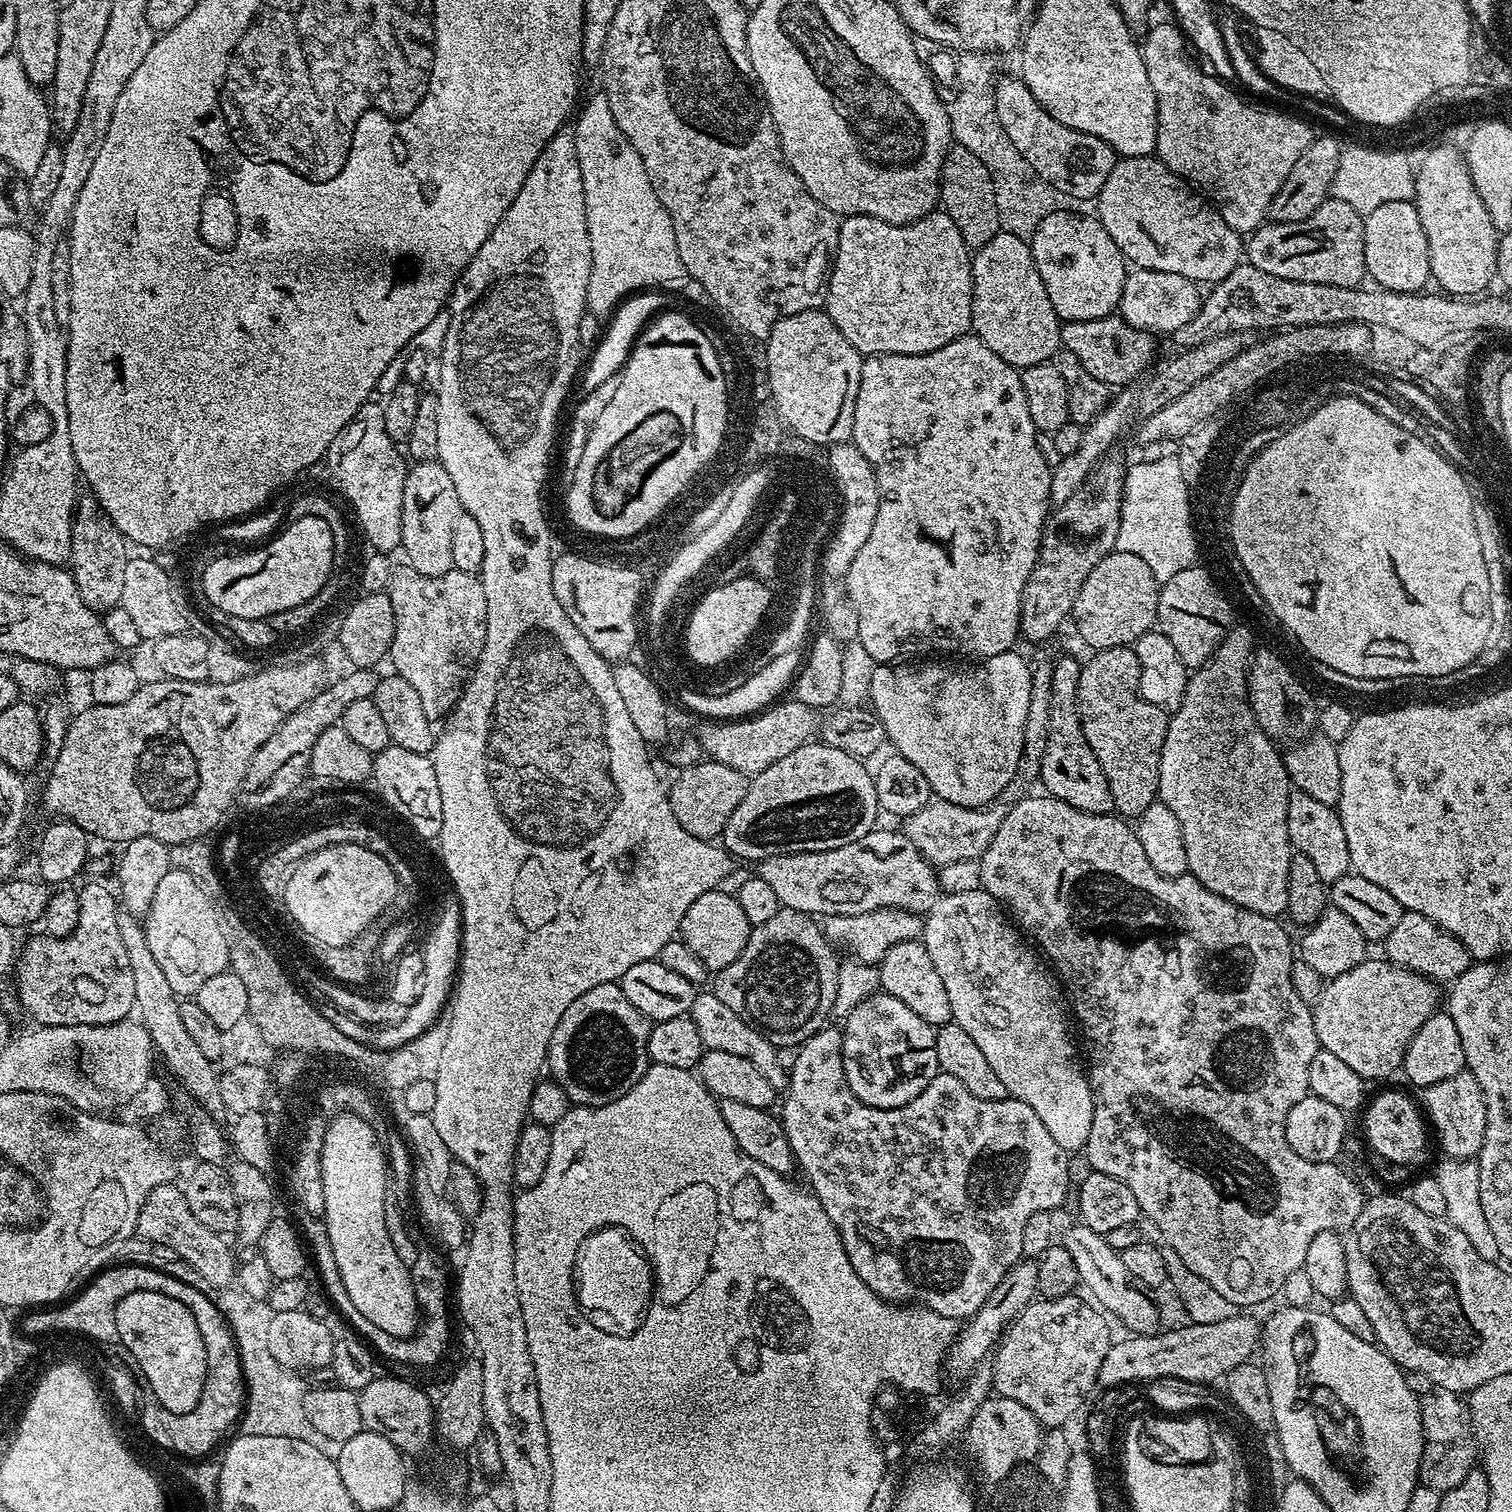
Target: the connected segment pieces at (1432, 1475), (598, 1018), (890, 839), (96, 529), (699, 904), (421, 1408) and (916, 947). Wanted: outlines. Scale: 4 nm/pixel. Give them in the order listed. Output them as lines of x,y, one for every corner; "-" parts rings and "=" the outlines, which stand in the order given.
1433,1387
1419,1401
1424,1436
1423,1460
1419,1463
1420,1484
1443,1494
1458,1486
1475,1469
1480,1456
1479,1443
1470,1410
1459,1393
=
619,983
594,986
582,998
574,998
566,1006
566,1014
558,1018
548,1047
547,1071
566,1090
569,1105
606,1106
638,1086
642,1074
646,1074
651,1029
650,1021
630,1006
=
903,831
867,832
858,842
849,842
846,846
838,846
838,850
822,850
821,852
784,852
780,856
771,856
759,861
754,872
767,882
774,894
778,894
778,902
785,908
793,908
806,912
816,918
830,915
858,915
879,908
899,908
905,902
904,884
920,884
924,880
926,861
904,836
=
91,494
81,495
76,502
76,514
72,517
72,554
70,571
82,594
82,602
90,610
105,614
122,598
122,586
126,575
126,562
130,559
129,541
114,526
114,522
102,510
96,497
=
717,890
702,894
686,910
686,918
682,918
679,939
684,941
698,958
702,958
704,967
709,970
719,970
730,966
742,954
746,942
750,938
753,924
748,921
746,914
742,914
742,906
738,906
735,895
731,891
=
380,1374
358,1395
358,1410
362,1410
362,1422
367,1431
382,1434
382,1438
390,1438
390,1442
394,1442
398,1451
409,1457
416,1456
431,1446
436,1432
434,1400
418,1385
411,1384
408,1380
399,1380
396,1376
=
919,939
890,946
878,963
878,975
880,988
889,996
898,998
898,1002
906,1002
906,1006
910,1006
910,1010
914,1010
918,1018
933,1026
953,1023
946,986
942,986
942,978
938,970
934,970
934,962
930,962
930,954

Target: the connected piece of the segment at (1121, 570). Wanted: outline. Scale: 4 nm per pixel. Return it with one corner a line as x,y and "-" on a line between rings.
1113,550
1090,570
1086,582
1082,582
1070,620
1076,623
1077,634
1089,644
1089,649
1126,648
1157,627
1159,597
1160,584
1150,566
1146,566
1138,554

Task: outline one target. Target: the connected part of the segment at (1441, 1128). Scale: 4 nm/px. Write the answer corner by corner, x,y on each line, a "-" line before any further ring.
1465,1070
1454,1074
1454,1078
1419,1089
1418,1104
1435,1139
1436,1136
1440,1139
1440,1148
1447,1159
1471,1161
1479,1156
1482,1138
1486,1138
1486,1098
1472,1072

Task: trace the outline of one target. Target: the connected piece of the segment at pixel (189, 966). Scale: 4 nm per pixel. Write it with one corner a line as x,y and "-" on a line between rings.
169,867
162,882
158,882
158,890
154,890
154,898
143,917
150,954
154,954
162,974
166,974
166,979
170,981
170,990
174,990
177,997
195,997
202,982
214,978
214,974
229,971
226,929
212,900
213,897
193,876

